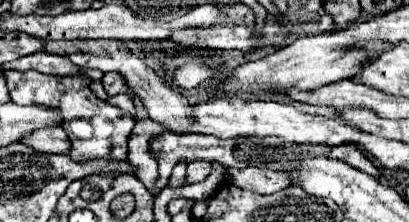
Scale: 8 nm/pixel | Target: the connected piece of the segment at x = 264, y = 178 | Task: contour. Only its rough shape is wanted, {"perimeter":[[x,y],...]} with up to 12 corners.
{"perimeter":[[227,168],[233,186],[273,194],[289,186],[281,172]]}

